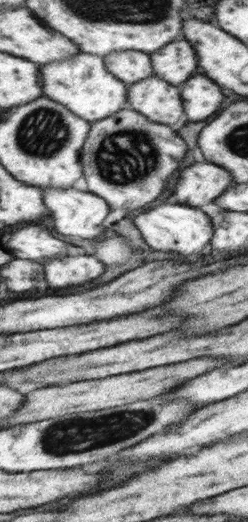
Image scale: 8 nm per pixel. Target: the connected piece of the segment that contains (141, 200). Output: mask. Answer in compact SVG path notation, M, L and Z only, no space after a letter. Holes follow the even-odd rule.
M132 108L93 123L93 135L85 141L85 155L81 155L85 179L89 179L87 191L113 203L113 209L123 207L127 211L139 211L155 203L167 189L169 177L181 169L181 161L187 153L183 138L169 126L155 123ZM127 157L133 157L133 165L131 161L127 163Z

